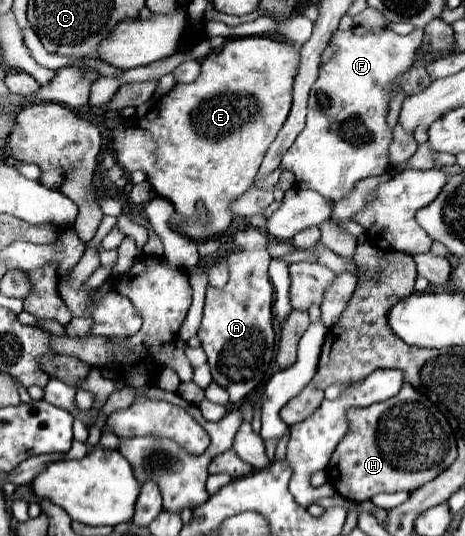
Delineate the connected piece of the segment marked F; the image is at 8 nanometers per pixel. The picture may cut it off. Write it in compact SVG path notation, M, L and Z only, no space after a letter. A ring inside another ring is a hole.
M357 26L347 32L343 30L333 32L331 42L337 48L337 54L333 56L333 60L329 60L329 64L321 64L319 78L313 84L309 96L307 126L297 136L293 146L283 154L279 164L279 168L293 172L297 188L315 190L327 200L329 206L335 206L357 186L357 182L369 176L381 176L389 170L389 146L393 142L393 132L387 126L389 94L393 90L393 82L397 82L397 78L403 72L407 72L409 66L413 66L417 48L421 46L421 38L423 38L421 30L401 36L389 28L373 32L363 26ZM365 136L369 136L369 142L363 142Z

